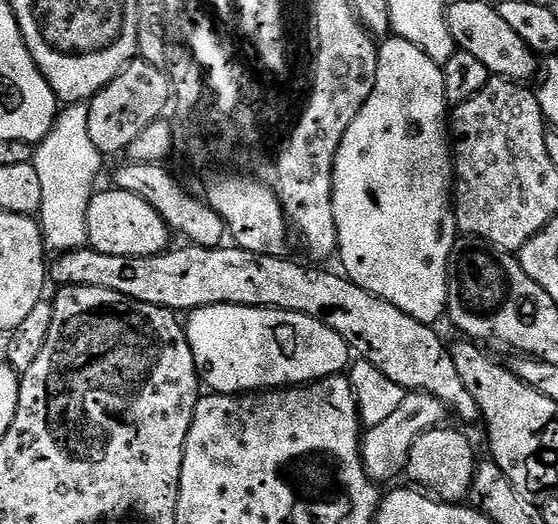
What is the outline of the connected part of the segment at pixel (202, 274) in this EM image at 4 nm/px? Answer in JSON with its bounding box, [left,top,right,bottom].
[56,244,481,422]

